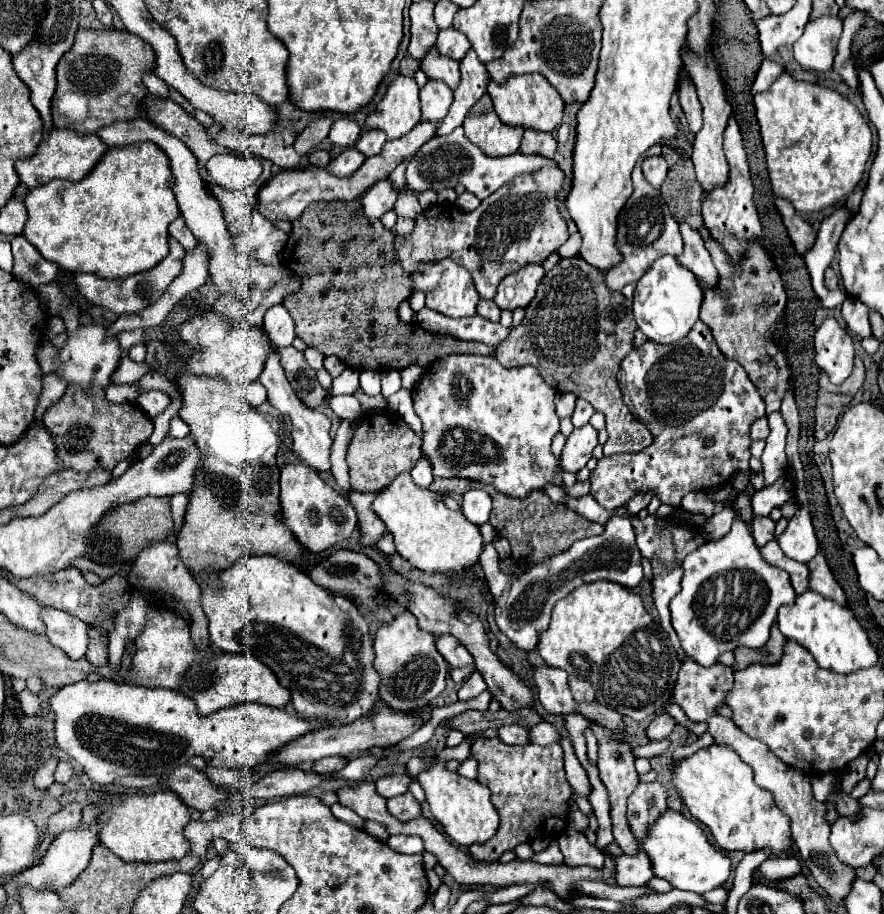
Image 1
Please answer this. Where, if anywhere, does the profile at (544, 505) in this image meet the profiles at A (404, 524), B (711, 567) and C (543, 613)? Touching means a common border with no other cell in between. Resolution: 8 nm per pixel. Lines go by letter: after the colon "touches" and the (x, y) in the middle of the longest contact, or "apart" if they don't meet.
A: touches (437, 490)
B: apart
C: touches (571, 546)

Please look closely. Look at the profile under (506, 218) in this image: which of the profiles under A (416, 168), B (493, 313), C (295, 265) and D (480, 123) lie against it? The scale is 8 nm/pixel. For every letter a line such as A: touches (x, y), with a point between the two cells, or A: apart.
A: touches (517, 176)
B: touches (486, 299)
C: touches (397, 258)
D: apart

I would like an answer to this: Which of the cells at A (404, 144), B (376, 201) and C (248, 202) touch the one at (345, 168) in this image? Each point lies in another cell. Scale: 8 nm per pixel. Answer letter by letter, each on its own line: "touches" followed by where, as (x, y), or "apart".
A: touches (341, 176)
B: apart
C: apart

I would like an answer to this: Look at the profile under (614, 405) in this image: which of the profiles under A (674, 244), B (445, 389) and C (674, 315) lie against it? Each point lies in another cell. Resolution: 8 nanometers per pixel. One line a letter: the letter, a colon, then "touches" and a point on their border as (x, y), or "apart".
A: touches (607, 286)
B: touches (525, 365)
C: touches (632, 314)

